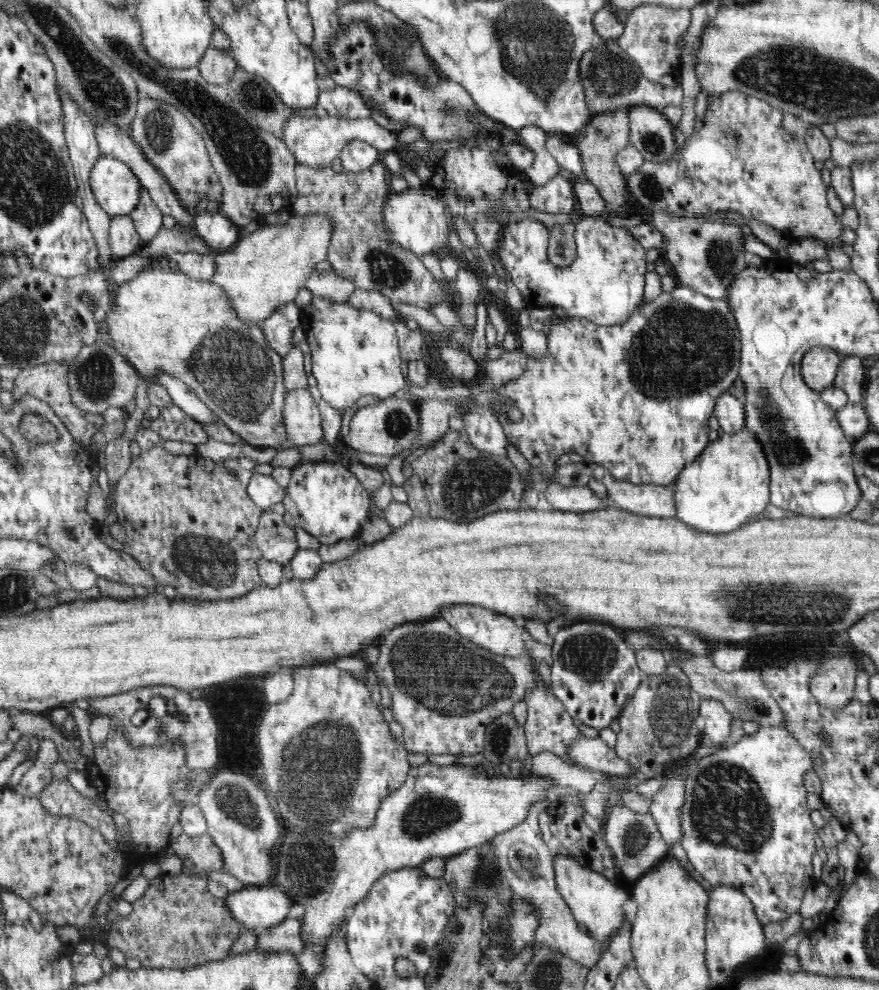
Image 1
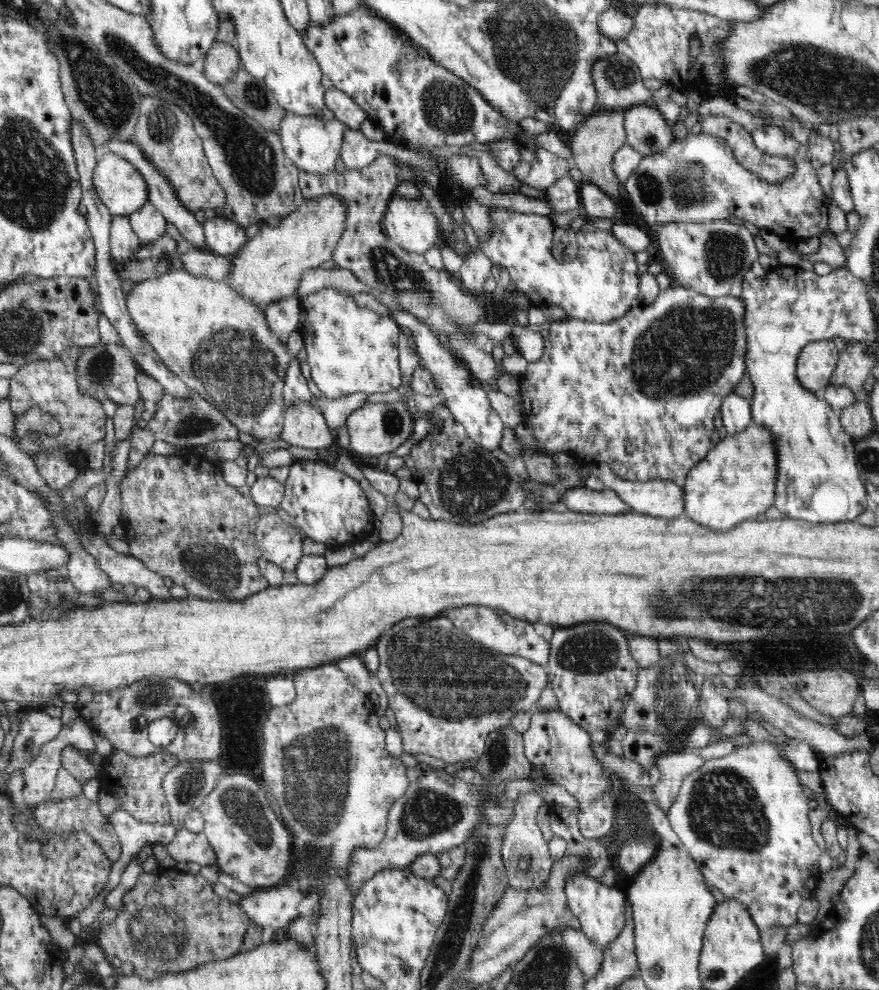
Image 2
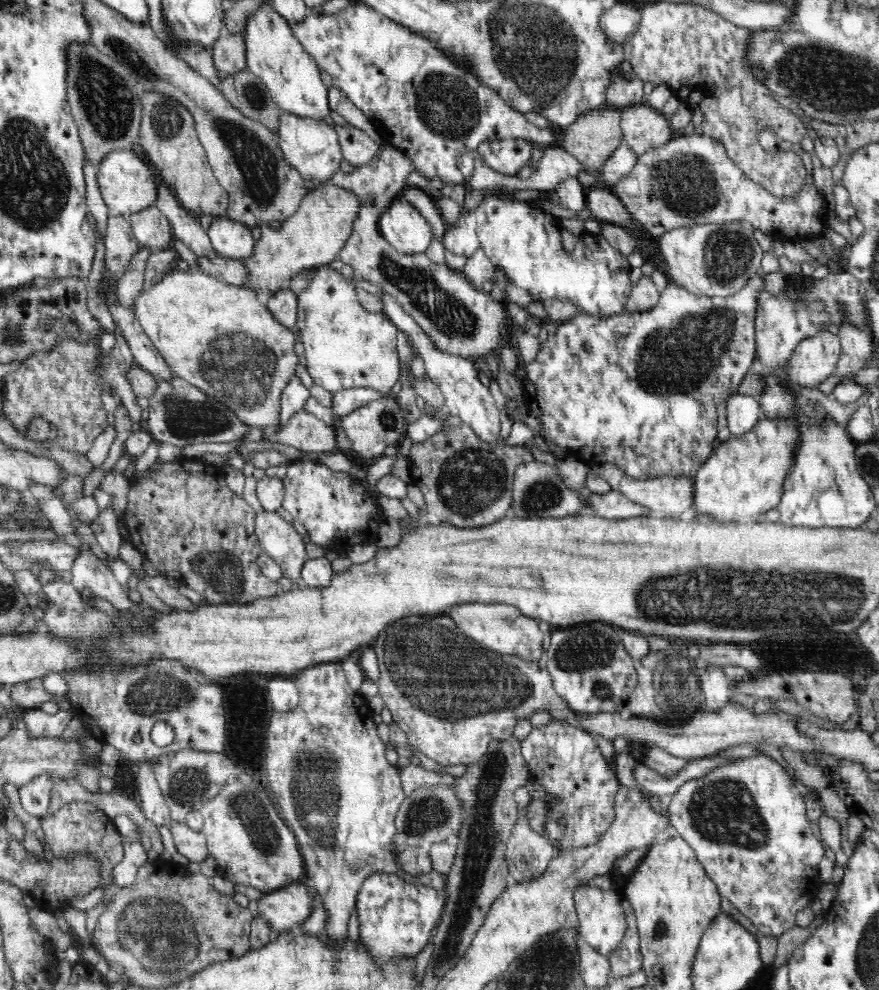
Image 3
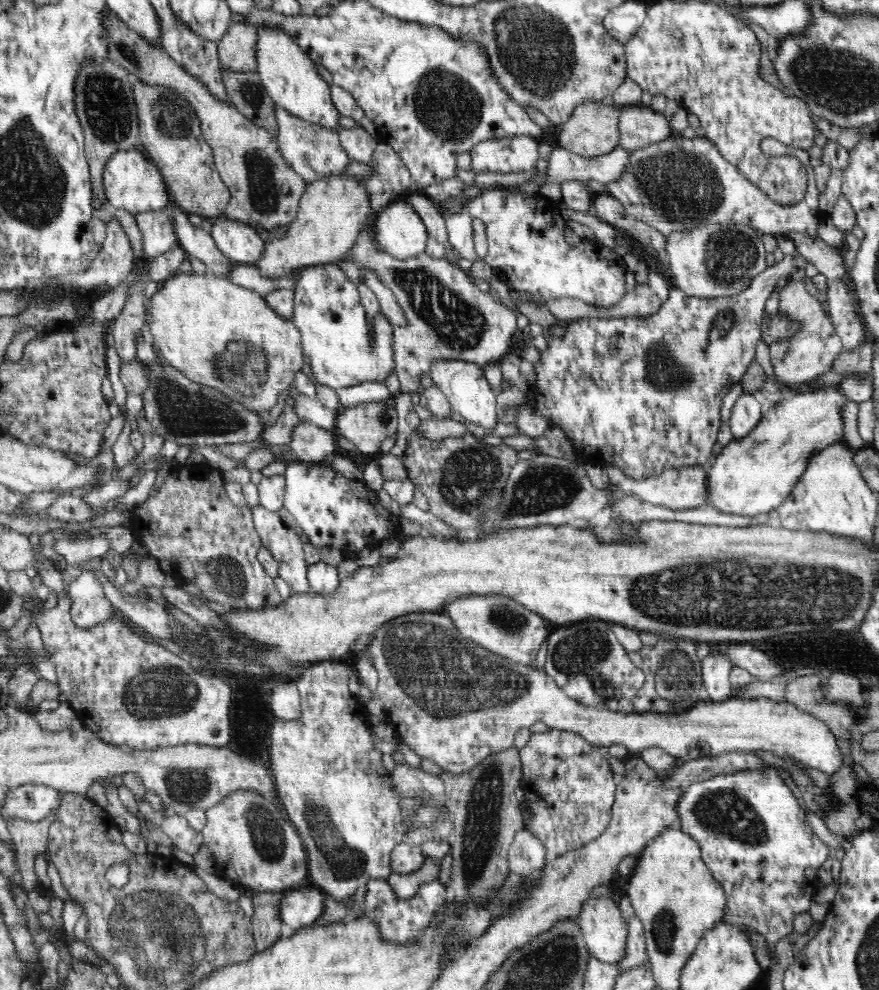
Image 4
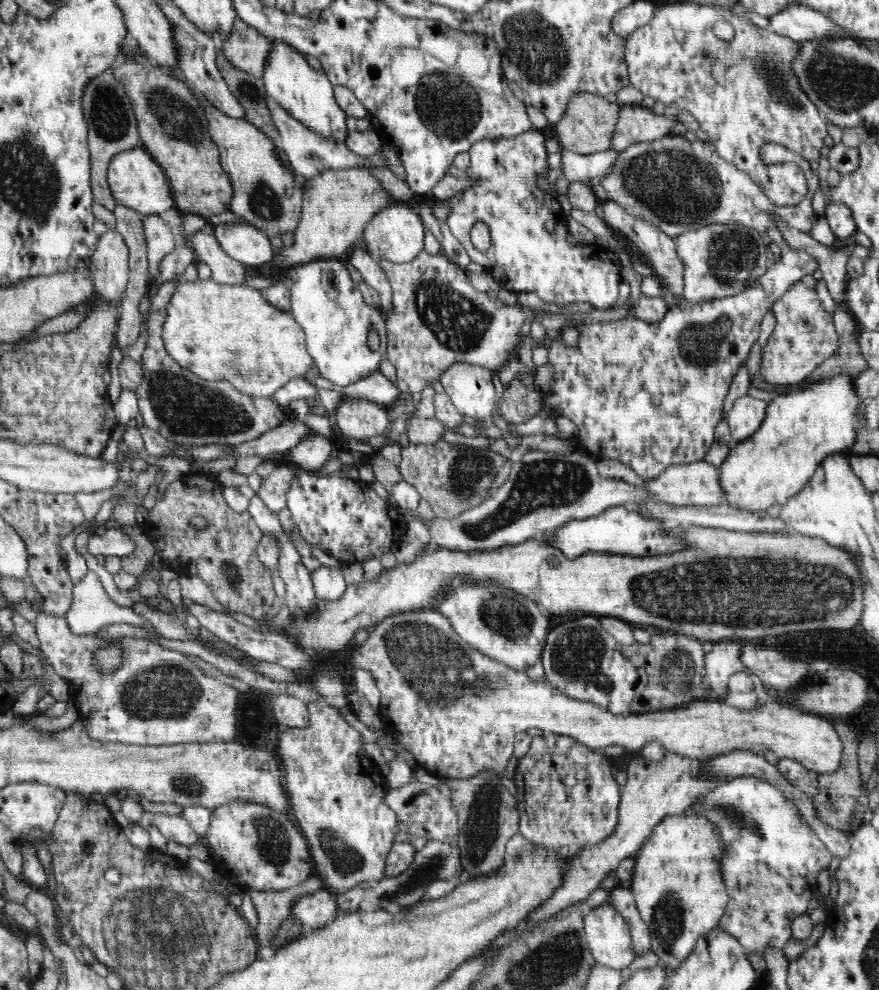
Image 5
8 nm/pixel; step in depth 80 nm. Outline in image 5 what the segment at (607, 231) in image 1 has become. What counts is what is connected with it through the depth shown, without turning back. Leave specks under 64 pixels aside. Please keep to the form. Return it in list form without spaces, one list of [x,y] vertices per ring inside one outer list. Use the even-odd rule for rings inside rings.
[[[532,129],[518,134],[516,137],[496,140],[479,141],[473,144],[470,154],[470,167],[466,171],[466,179],[475,182],[472,188],[455,194],[446,202],[450,207],[450,214],[446,220],[451,233],[461,242],[472,262],[481,264],[487,270],[487,276],[501,289],[514,292],[531,292],[546,302],[554,302],[564,306],[575,302],[579,307],[592,307],[606,310],[619,306],[623,300],[621,288],[620,259],[616,252],[609,252],[596,245],[580,244],[571,246],[566,241],[568,231],[567,216],[562,213],[555,195],[543,192],[538,187],[536,178],[548,177],[547,159],[549,157],[545,148],[547,136],[543,130]],[[477,221],[486,223],[490,232],[490,247],[484,253],[478,251],[470,242],[470,229]]]

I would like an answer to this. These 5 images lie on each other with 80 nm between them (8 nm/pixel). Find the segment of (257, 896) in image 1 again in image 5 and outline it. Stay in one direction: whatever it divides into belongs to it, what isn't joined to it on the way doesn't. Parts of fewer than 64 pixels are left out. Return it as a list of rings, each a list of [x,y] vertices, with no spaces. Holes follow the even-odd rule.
[[[320,889],[299,899],[289,914],[301,922],[306,933],[331,923],[340,913],[332,891]]]

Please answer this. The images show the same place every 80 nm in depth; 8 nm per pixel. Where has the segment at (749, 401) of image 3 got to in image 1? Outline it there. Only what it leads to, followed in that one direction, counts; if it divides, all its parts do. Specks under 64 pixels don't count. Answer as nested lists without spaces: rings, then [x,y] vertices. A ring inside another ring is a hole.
[[[724,392],[716,399],[713,415],[718,419],[724,433],[735,433],[746,426],[743,400],[730,392]]]

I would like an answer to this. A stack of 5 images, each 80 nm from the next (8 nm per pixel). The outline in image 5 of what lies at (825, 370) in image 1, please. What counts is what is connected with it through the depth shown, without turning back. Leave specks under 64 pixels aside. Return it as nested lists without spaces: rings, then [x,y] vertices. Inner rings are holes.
[[[801,281],[796,282],[773,304],[775,329],[762,350],[760,375],[769,383],[796,384],[810,376],[840,347],[833,316],[824,309],[818,294]]]

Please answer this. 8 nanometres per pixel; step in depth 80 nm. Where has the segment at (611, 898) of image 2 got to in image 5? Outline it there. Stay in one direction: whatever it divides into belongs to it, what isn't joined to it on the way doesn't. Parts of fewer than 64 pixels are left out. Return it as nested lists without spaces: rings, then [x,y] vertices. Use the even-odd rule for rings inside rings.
[[[608,901],[594,910],[585,910],[583,923],[596,963],[621,972],[634,960],[631,928]]]

